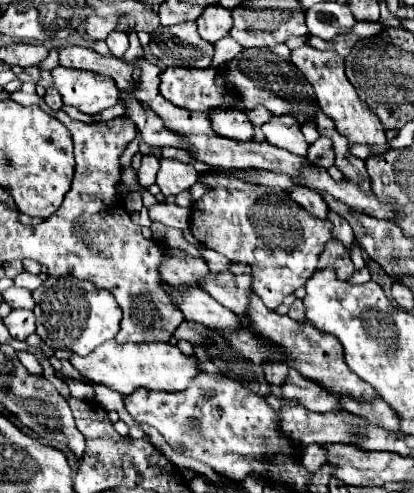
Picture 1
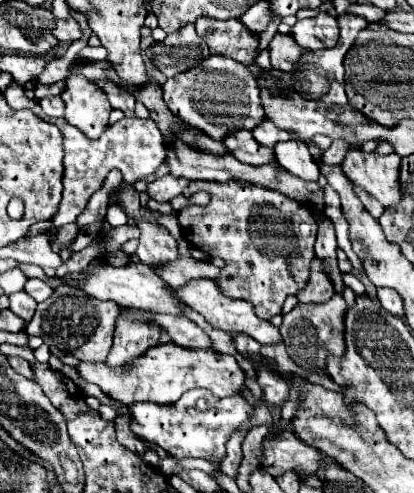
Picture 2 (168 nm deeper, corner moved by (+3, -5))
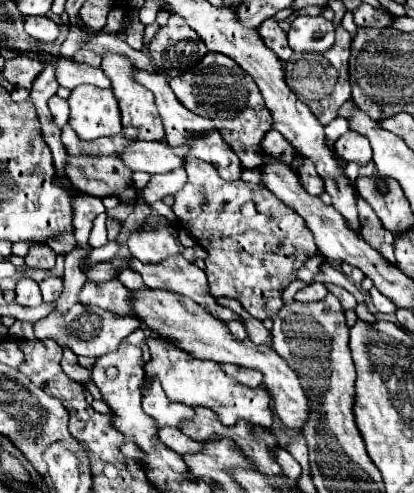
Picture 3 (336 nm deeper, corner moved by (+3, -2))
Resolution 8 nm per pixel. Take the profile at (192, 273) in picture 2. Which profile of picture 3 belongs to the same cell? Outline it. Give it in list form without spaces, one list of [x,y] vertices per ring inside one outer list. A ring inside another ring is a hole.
[[[167,227],[149,229],[149,231],[147,229],[135,231],[135,233],[131,233],[127,245],[129,245],[131,255],[143,263],[157,263],[165,257],[179,255],[179,247],[173,241]]]

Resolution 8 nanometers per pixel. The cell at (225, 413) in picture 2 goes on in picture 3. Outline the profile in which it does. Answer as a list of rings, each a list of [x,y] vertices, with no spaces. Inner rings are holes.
[[[151,381],[143,389],[143,411],[153,417],[159,427],[179,425],[183,419],[193,419],[193,407],[169,401],[159,381]]]

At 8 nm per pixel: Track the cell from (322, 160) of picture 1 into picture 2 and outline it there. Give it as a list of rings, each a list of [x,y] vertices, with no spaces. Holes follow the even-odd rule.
[[[343,140],[333,142],[329,146],[329,150],[323,152],[323,164],[329,164],[329,166],[341,164],[341,160],[345,158],[345,150],[347,150],[347,142],[343,142]]]

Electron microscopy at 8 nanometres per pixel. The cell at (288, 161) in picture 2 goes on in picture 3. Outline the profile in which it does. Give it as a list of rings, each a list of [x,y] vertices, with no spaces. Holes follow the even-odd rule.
[[[303,159],[303,167],[299,171],[299,179],[303,183],[303,187],[307,189],[309,195],[321,195],[325,189],[323,189],[323,179],[319,179],[313,163],[309,159]]]

